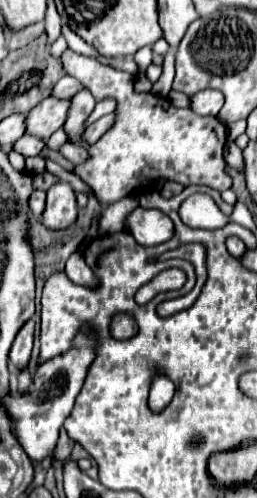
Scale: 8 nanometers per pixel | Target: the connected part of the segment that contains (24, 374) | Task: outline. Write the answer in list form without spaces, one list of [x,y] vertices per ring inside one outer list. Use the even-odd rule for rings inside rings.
[[[18,371],[18,373],[16,373],[16,377],[18,377],[18,385],[16,385],[16,391],[18,391],[20,395],[26,395],[32,384],[30,373],[28,373],[28,371]]]

